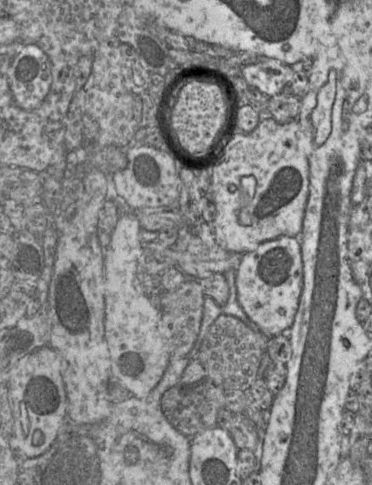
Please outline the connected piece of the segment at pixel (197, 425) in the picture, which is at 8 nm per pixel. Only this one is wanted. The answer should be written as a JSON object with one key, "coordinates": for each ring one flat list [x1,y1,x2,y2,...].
{"coordinates":[[209,378,192,385,178,384,165,391,161,407,171,425,192,438,207,428,217,426,217,414,221,408,226,408,226,391]]}

